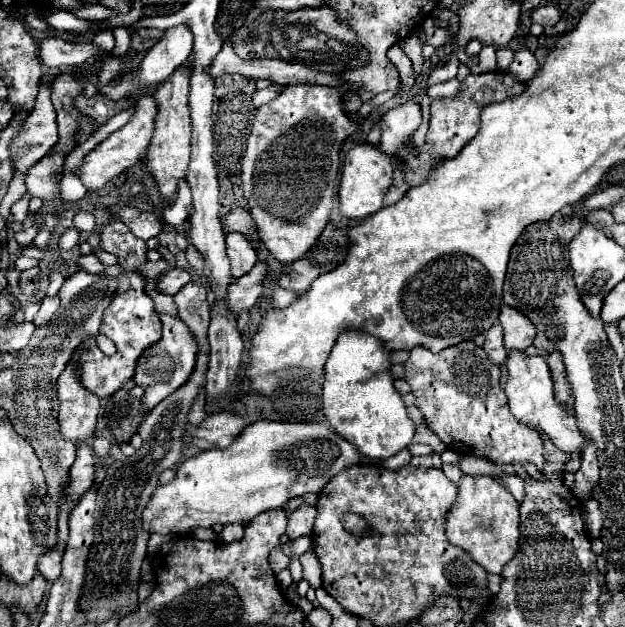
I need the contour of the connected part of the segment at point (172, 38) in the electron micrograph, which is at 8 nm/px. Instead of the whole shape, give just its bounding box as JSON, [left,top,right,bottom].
[101,25,193,101]

